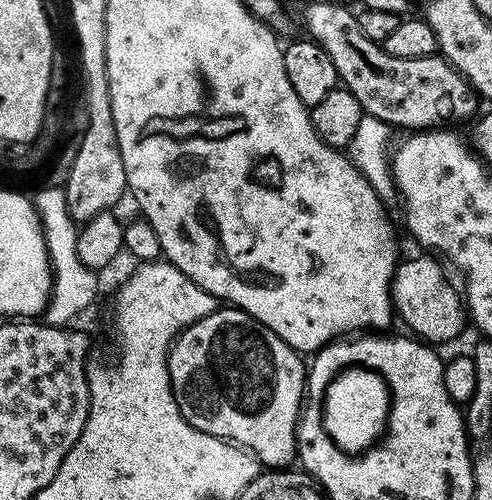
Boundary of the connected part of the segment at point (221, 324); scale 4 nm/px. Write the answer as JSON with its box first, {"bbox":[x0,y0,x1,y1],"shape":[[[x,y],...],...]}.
{"bbox":[169,306,307,470],"shape":[[[221,306],[190,324],[173,341],[169,349],[169,381],[183,418],[195,430],[245,448],[262,465],[281,470],[292,465],[289,463],[298,455],[297,422],[307,395],[307,364],[301,360],[304,360],[302,353],[255,317],[248,316],[241,308]]]}

